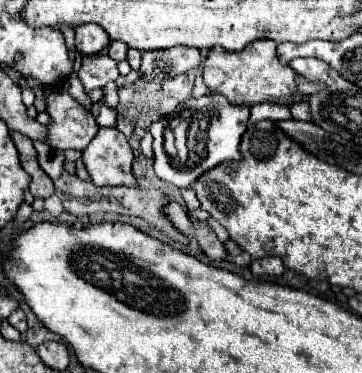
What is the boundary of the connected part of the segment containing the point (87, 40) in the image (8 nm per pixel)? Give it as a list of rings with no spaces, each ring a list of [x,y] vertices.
[[[83,24],[75,28],[75,46],[81,54],[97,54],[109,44],[109,36],[101,26]]]

